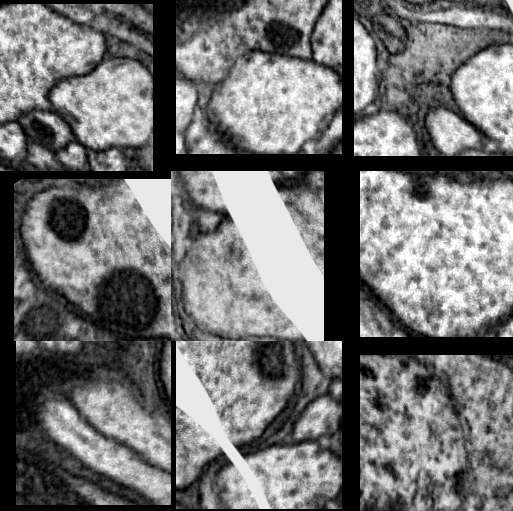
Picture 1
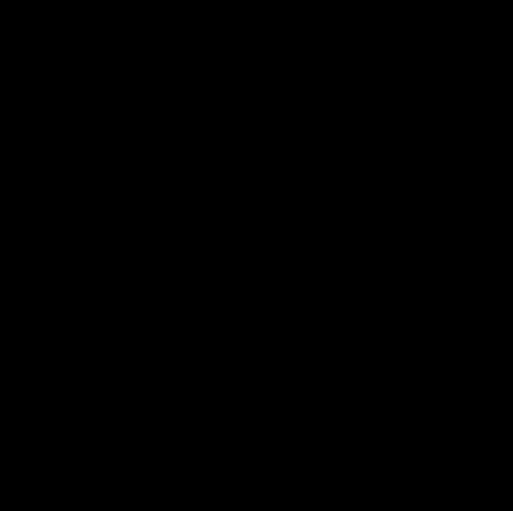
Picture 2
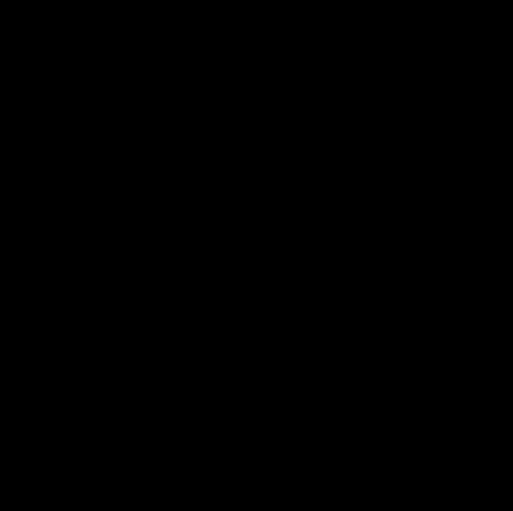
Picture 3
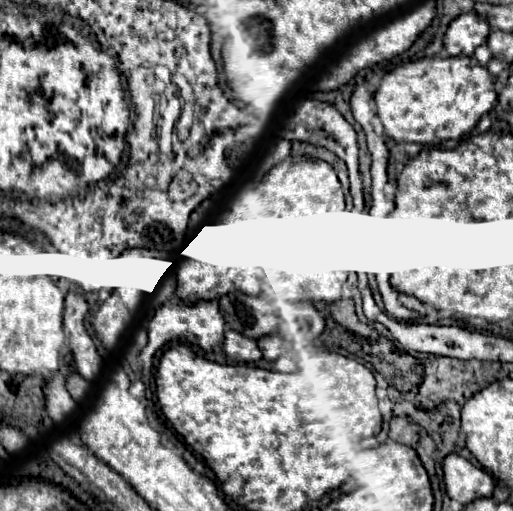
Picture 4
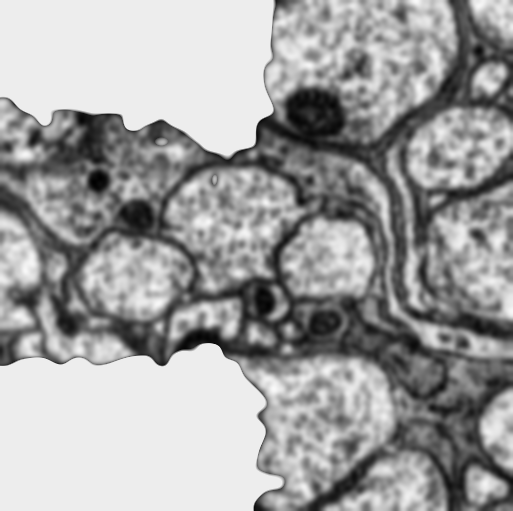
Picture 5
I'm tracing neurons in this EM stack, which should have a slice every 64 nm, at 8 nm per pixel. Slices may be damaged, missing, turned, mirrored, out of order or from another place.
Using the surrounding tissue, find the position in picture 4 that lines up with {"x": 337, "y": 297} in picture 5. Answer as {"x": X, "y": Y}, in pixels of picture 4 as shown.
{"x": 313, "y": 299}

